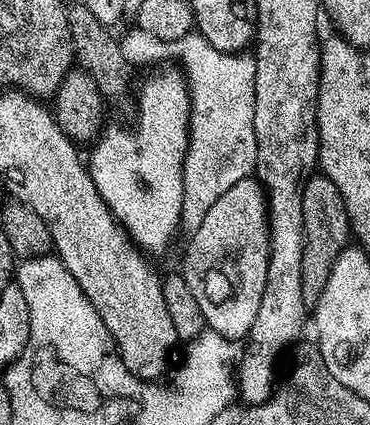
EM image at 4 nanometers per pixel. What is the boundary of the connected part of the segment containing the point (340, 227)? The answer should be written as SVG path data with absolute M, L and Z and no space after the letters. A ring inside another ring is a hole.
M324 172L314 173L305 179L303 188L303 304L307 308L316 307L319 296L323 296L323 288L331 276L331 268L335 268L335 260L344 252L351 242L351 223L347 204L343 200L343 192L335 188L335 184Z

